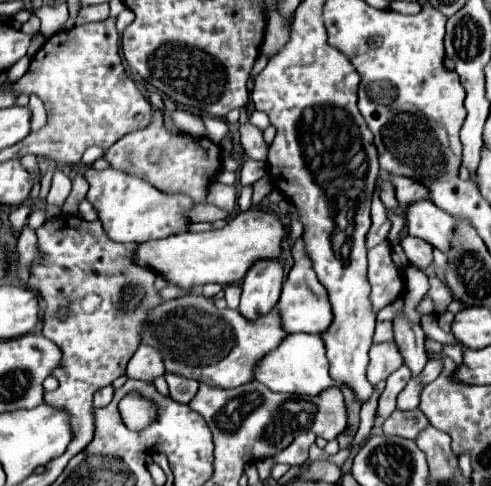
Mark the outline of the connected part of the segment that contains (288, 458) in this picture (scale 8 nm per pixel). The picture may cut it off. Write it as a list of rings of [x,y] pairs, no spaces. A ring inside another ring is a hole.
[[[304,432],[286,450],[282,450],[278,456],[274,456],[274,460],[282,462],[282,464],[290,464],[290,466],[300,466],[302,462],[308,460],[308,448],[314,440],[316,440],[316,434]]]

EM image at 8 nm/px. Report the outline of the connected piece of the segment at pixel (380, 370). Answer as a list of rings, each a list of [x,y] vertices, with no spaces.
[[[394,342],[374,344],[370,350],[370,364],[368,364],[368,380],[372,386],[386,380],[394,370],[404,364],[402,354],[398,354],[398,346]]]

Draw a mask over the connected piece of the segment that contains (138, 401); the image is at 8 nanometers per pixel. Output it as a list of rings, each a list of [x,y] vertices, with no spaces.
[[[130,392],[120,400],[120,414],[130,430],[144,430],[156,418],[156,404],[138,392]]]

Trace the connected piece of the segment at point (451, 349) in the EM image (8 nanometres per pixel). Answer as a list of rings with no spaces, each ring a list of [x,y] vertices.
[[[461,343],[455,345],[443,345],[442,352],[448,357],[452,358],[457,366],[462,363],[463,360],[463,345]]]

